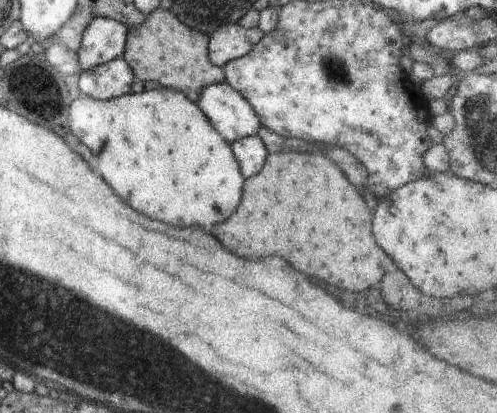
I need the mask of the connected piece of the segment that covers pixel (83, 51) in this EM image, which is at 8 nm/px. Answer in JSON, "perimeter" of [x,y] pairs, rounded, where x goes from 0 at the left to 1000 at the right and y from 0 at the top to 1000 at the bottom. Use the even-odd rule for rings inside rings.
{"perimeter":[[[193,41],[173,65],[153,123],[161,179],[219,145],[245,138],[258,63],[217,41]]]}

